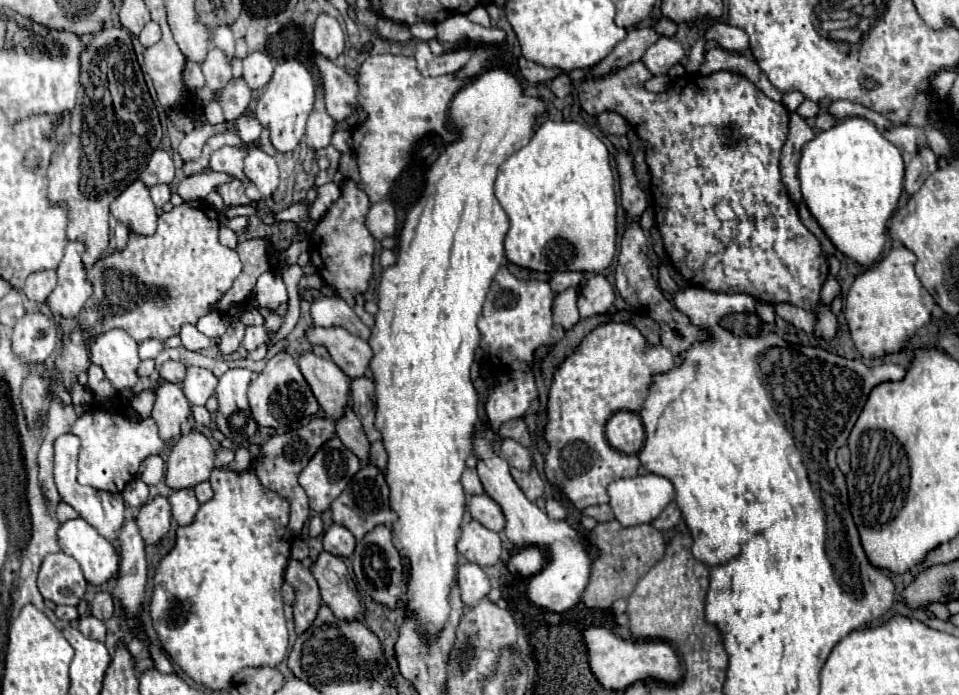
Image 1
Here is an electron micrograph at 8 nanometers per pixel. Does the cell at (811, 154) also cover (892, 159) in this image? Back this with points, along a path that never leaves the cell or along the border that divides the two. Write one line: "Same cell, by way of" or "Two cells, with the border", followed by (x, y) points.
Same cell, by way of (837, 162)

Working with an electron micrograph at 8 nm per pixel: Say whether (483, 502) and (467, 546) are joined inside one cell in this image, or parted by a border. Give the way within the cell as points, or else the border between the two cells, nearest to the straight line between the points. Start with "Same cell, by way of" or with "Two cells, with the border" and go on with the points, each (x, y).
Two cells, with the border (469, 518), (478, 520), (486, 528), (502, 534)

